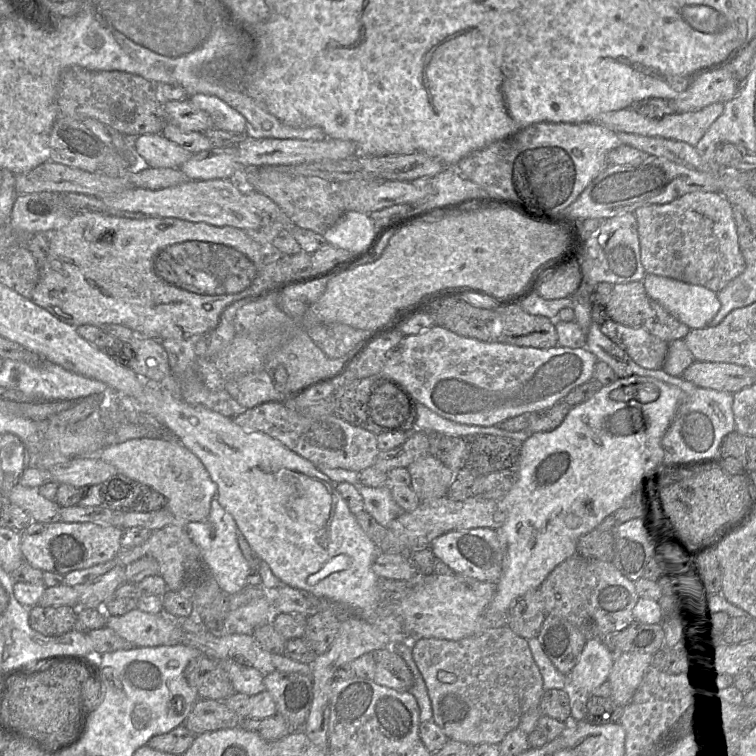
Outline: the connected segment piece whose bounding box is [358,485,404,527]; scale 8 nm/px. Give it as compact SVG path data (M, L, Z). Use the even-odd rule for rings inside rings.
M360 485L358 489L364 500L364 510L380 525L387 527L404 512L393 498L391 485L377 488Z

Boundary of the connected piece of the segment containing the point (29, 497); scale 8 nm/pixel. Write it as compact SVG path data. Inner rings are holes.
M17 484L11 490L8 501L27 511L35 522L62 522L60 506L42 496L38 487Z

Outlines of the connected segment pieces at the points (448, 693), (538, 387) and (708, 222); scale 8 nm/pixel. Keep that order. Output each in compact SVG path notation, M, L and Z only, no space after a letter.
M509 626L457 640L414 639L412 654L432 704L432 720L449 739L471 746L500 744L522 716L538 707L543 678L528 642Z
M434 325L418 334L404 336L382 373L403 386L416 402L446 419L467 425L495 426L509 418L547 409L562 401L571 390L591 379L596 362L595 355L584 348L555 346L538 349L483 342Z
M691 192L669 203L644 205L633 213L638 225L641 262L647 274L701 285L718 293L747 266L739 248L732 205L719 192Z

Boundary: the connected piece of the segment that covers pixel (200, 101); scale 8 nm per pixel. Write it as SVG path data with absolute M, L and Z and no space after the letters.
M195 94L189 97L189 101L210 115L214 129L239 134L246 133L245 117L220 98Z

